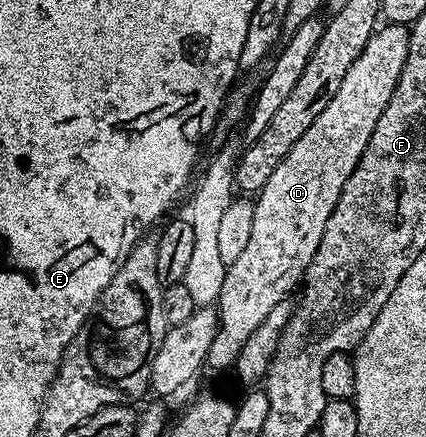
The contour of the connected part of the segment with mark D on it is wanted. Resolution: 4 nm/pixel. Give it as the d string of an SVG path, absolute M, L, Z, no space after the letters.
M386 23L375 28L368 47L348 67L328 107L296 140L257 194L253 202L252 235L240 259L226 266L224 287L216 302L219 332L206 356L209 368L226 369L229 365L231 368L250 336L268 319L272 307L287 300L290 292L299 288L320 247L324 227L328 227L328 215L332 215L344 183L356 171L364 147L368 147L368 139L372 139L372 131L376 131L376 123L380 123L380 115L384 115L384 107L388 107L388 99L396 91L400 71L404 71L408 59L409 42L407 26Z

